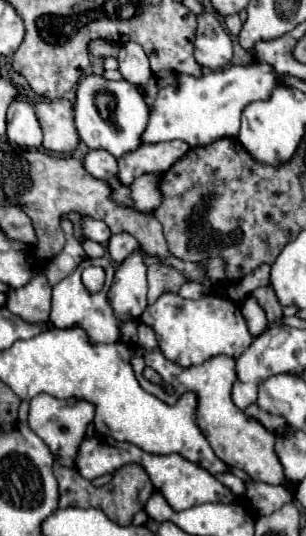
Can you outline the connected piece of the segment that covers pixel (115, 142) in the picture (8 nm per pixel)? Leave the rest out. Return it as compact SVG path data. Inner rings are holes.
M86 74L76 84L74 100L74 120L78 136L88 144L88 148L104 148L112 156L120 158L128 150L140 146L140 134L148 122L148 106L140 90L126 80L106 80L102 74Z

